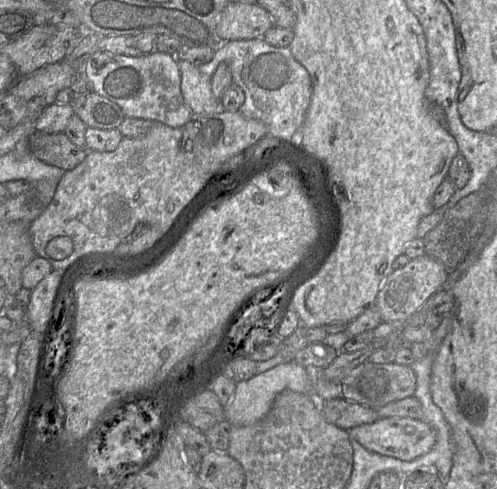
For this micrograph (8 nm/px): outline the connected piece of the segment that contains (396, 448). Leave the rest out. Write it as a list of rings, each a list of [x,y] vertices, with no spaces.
[[[409,417],[379,418],[373,423],[359,425],[347,431],[350,438],[358,441],[366,449],[404,461],[411,461],[428,453],[437,440],[435,429],[426,421]]]

